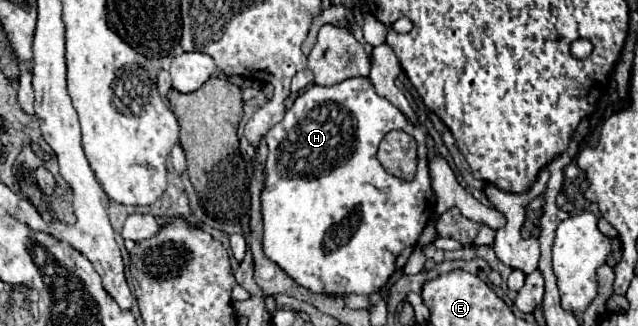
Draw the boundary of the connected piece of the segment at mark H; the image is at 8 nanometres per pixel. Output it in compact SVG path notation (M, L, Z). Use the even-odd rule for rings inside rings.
M353 77L331 87L309 87L295 99L283 121L265 135L265 141L269 147L265 187L261 191L265 257L311 293L345 297L349 293L371 295L381 291L387 279L403 269L433 215L435 197L429 181L425 131L411 125L397 107L379 97L367 77ZM393 129L401 129L417 141L419 165L411 181L391 175L377 159L379 143Z

